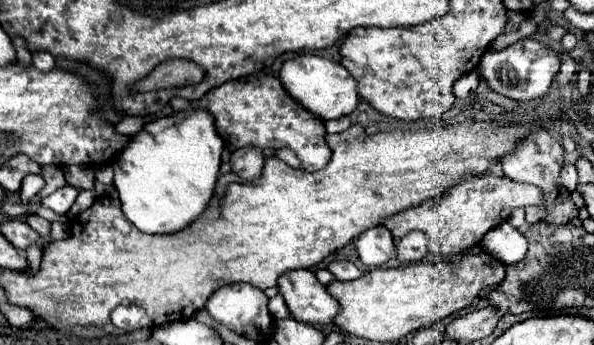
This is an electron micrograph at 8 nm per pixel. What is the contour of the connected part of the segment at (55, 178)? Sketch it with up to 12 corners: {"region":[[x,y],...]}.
{"region":[[55,164],[41,168],[45,190],[37,194],[40,199],[67,184],[63,170],[49,170]]}

